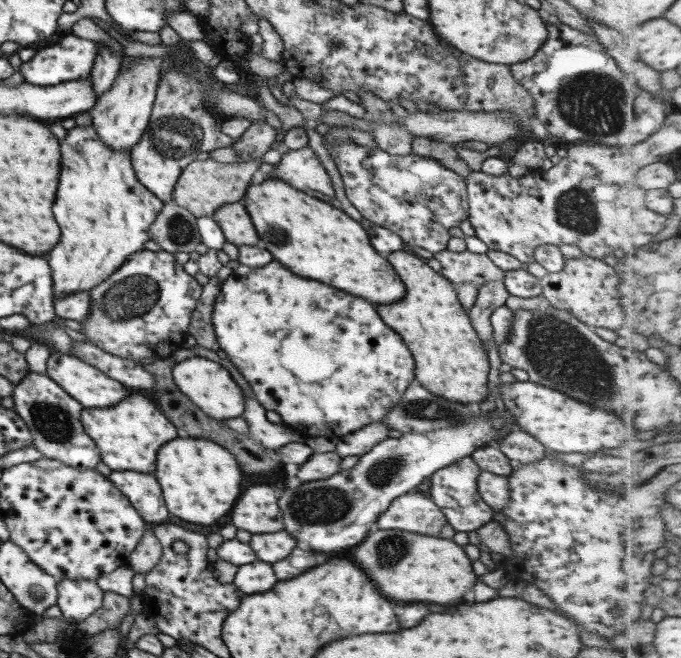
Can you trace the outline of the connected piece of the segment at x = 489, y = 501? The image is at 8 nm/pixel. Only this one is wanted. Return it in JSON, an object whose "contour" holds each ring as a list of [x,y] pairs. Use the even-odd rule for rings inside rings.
{"contour":[[[480,471],[476,490],[483,502],[492,510],[501,510],[509,504],[510,490],[506,477]]]}

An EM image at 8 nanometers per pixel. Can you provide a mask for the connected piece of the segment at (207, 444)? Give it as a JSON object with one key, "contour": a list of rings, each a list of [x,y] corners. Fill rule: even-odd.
{"contour":[[[175,438],[157,450],[155,478],[161,486],[165,508],[175,520],[209,526],[223,518],[239,496],[241,471],[226,448],[207,438]]]}

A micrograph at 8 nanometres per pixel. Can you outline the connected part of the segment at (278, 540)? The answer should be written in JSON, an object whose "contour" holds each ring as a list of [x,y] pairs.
{"contour":[[[281,530],[271,534],[250,534],[248,545],[259,560],[277,562],[295,548],[295,540]]]}

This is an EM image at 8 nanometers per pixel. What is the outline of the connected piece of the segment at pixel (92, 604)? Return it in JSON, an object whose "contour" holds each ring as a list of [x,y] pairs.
{"contour":[[[63,579],[56,583],[56,605],[61,617],[72,626],[85,620],[101,606],[103,591],[96,581]]]}

